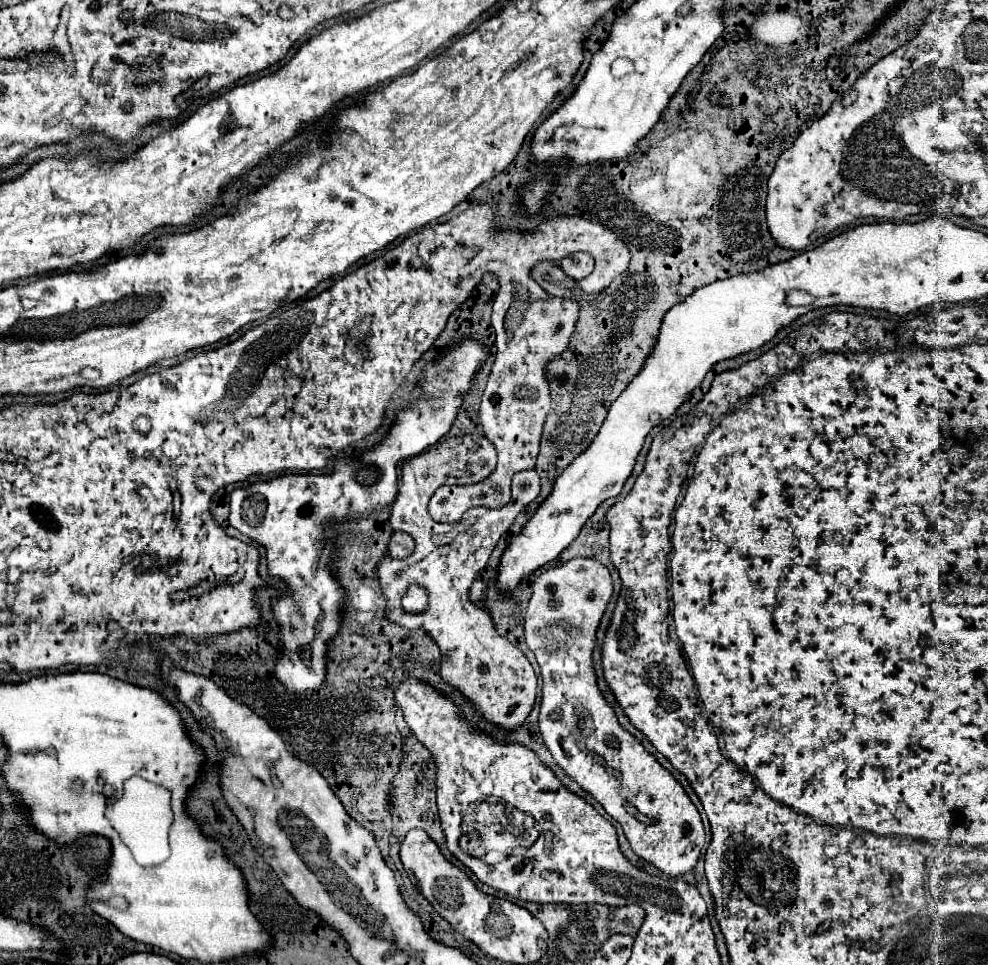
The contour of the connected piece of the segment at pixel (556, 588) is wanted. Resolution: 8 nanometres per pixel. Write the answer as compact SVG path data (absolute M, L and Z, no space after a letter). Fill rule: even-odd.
M573 558L557 568L545 570L541 576L535 578L533 594L524 617L524 636L529 650L537 658L537 664L541 668L541 678L543 678L543 702L539 714L539 728L557 764L573 780L577 780L587 792L591 792L593 798L597 798L603 804L605 812L613 820L621 822L621 828L633 852L639 858L651 862L667 876L683 876L695 868L701 848L705 844L705 830L703 830L701 816L695 804L689 800L683 786L671 776L671 772L667 772L655 760L655 756L651 756L639 744L635 736L631 736L619 726L613 708L605 702L595 682L591 654L595 646L595 632L609 604L611 594L613 594L613 580L609 570L601 562L591 558Z

